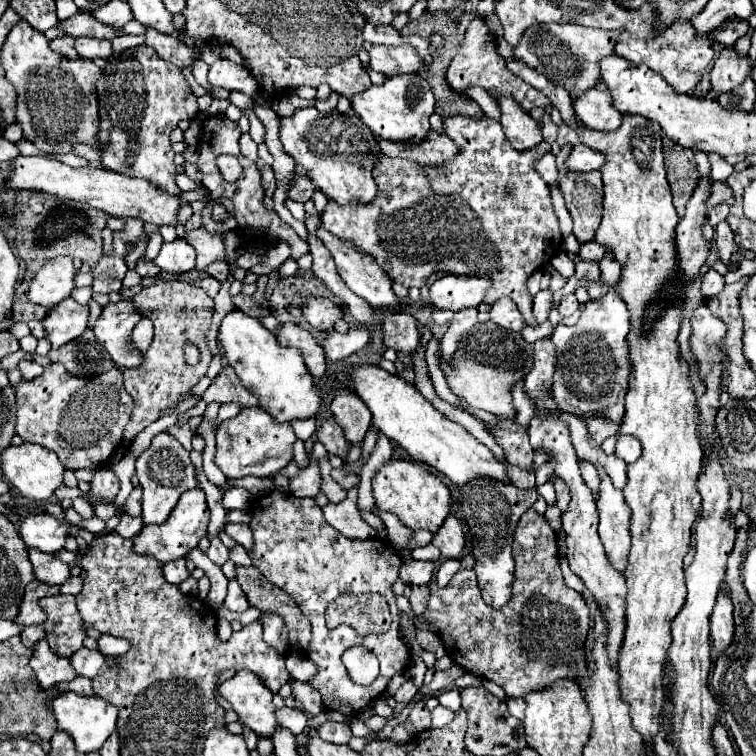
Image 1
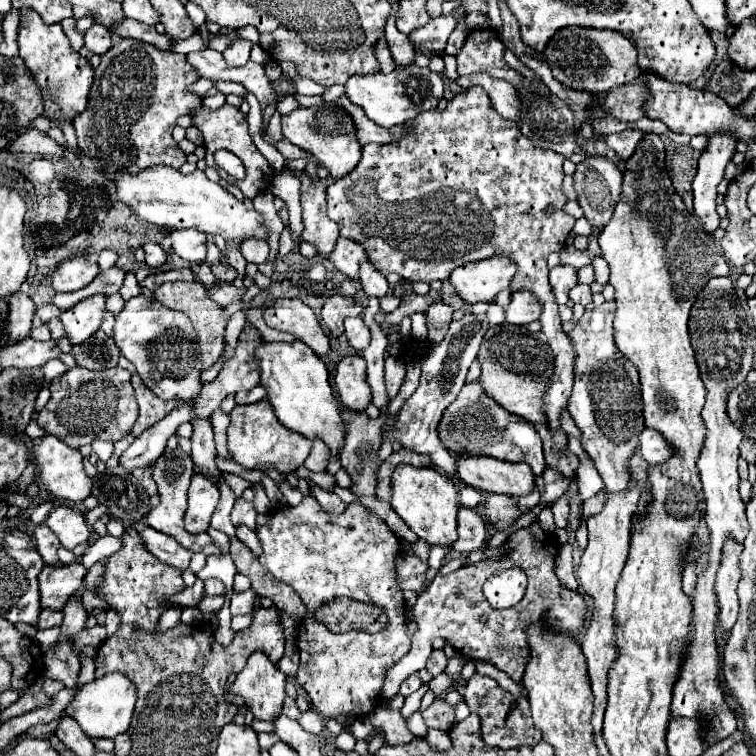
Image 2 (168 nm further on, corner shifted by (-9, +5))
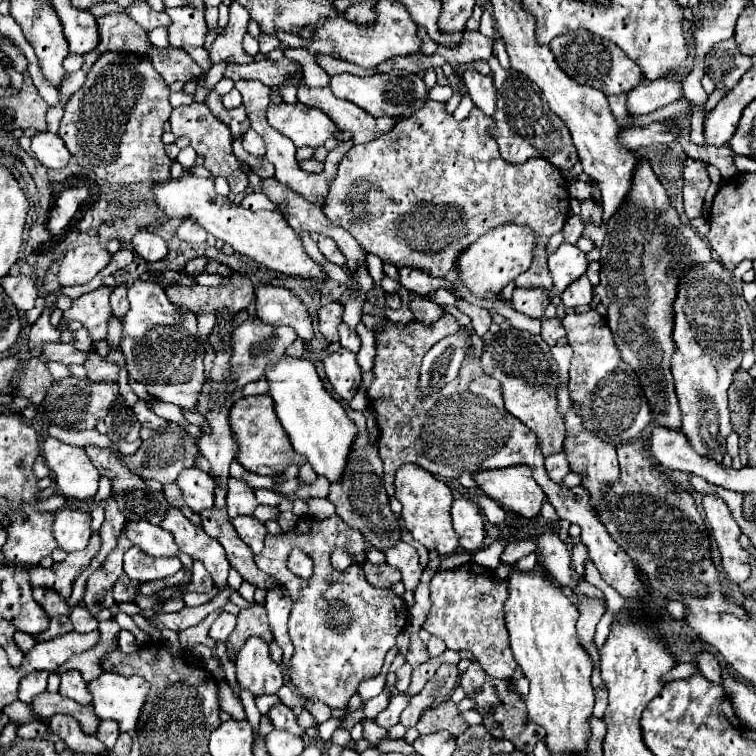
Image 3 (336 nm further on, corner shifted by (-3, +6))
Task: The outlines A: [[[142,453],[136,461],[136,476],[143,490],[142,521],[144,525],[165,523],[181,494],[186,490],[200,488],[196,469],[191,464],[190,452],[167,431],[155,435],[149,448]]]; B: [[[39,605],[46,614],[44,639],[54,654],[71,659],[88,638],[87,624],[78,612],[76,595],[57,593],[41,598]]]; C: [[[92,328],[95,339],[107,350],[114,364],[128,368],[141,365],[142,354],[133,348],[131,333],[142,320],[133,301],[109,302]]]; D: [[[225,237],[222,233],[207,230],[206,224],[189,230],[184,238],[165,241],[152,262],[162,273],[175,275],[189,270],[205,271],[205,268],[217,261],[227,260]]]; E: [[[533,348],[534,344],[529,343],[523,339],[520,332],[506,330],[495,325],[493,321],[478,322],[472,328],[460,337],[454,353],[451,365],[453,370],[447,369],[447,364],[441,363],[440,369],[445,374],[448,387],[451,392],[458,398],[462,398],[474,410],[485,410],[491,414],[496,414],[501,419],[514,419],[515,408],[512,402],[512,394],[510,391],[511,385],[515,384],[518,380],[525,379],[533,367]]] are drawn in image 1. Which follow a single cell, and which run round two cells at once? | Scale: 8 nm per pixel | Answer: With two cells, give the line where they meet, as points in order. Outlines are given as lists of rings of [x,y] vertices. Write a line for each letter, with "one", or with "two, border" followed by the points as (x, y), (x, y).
A: one
B: one
C: one
D: two, border (184, 240), (195, 251), (194, 268)
E: one

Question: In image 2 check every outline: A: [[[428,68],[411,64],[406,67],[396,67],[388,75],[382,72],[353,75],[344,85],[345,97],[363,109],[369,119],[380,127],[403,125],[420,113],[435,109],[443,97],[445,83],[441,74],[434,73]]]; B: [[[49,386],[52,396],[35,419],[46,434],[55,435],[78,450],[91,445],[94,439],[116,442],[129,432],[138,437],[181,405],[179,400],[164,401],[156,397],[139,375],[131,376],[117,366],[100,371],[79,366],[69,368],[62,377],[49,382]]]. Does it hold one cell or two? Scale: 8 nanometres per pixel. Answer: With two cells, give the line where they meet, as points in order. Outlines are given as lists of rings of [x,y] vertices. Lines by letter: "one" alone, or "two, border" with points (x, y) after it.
A: one
B: two, border (131, 376), (130, 381), (138, 405), (138, 416), (131, 426), (131, 431)

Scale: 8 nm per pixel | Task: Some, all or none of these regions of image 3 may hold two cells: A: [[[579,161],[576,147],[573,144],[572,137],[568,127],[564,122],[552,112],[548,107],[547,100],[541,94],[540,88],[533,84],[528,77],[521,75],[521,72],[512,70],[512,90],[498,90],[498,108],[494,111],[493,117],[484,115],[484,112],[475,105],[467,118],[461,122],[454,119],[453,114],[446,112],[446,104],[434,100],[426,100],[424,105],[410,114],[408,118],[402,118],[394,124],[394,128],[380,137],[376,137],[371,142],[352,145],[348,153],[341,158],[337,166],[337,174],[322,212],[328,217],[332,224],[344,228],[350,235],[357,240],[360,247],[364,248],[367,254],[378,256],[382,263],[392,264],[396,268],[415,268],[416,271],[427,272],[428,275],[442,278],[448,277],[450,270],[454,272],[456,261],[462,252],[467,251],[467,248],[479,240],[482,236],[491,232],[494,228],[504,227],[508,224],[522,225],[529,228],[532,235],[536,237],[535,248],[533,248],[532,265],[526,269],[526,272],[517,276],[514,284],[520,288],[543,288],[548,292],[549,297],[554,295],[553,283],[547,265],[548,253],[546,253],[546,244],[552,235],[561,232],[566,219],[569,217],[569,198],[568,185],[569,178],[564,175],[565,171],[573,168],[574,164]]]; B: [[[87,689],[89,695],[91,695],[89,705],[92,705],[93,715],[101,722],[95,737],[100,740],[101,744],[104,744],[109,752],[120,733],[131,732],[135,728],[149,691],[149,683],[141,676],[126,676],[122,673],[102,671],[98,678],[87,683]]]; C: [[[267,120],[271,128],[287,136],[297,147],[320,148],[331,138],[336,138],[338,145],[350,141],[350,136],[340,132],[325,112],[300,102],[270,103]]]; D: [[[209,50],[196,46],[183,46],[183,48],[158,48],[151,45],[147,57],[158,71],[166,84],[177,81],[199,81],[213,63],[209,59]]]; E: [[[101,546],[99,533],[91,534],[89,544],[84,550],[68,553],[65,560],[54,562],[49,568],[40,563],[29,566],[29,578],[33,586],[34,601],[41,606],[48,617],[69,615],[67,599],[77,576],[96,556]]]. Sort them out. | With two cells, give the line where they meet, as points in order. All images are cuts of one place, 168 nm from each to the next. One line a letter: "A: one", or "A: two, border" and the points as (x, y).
A: two, border (493, 117), (492, 132), (504, 159), (519, 164), (534, 156), (544, 157), (563, 172)
B: two, border (101, 723), (105, 719), (112, 719), (121, 732)
C: one
D: two, border (182, 49), (196, 63), (203, 75)
E: two, border (33, 587), (48, 587), (66, 599)

